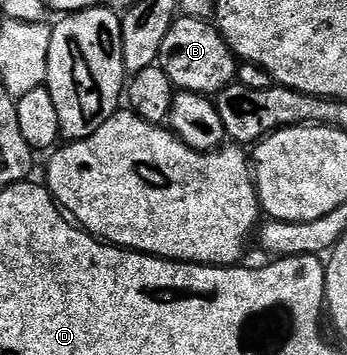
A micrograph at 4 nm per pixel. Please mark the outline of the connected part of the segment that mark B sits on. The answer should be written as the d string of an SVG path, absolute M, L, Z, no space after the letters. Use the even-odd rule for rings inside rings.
M178 16L175 17L172 28L168 28L164 44L160 44L160 56L156 65L166 73L168 80L172 80L175 91L187 90L216 96L224 87L235 81L240 62L222 39L217 25L209 21Z

